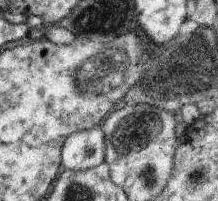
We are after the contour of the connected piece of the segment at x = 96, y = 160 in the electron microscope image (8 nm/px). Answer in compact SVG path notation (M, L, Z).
M100 126L73 132L61 147L61 160L67 170L89 170L105 162L105 138Z

